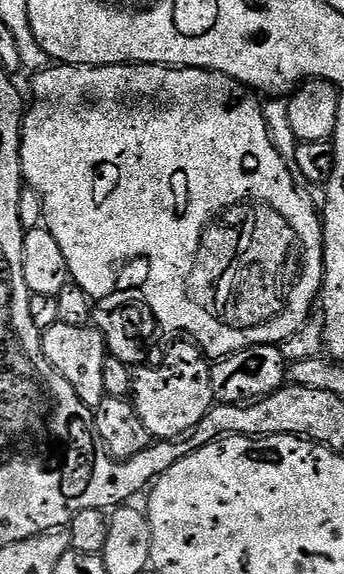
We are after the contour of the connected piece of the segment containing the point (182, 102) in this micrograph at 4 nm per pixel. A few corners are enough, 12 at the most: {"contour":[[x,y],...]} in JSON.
{"contour":[[206,68],[32,77],[21,175],[72,283],[193,252],[209,358],[314,311],[323,220]]}

